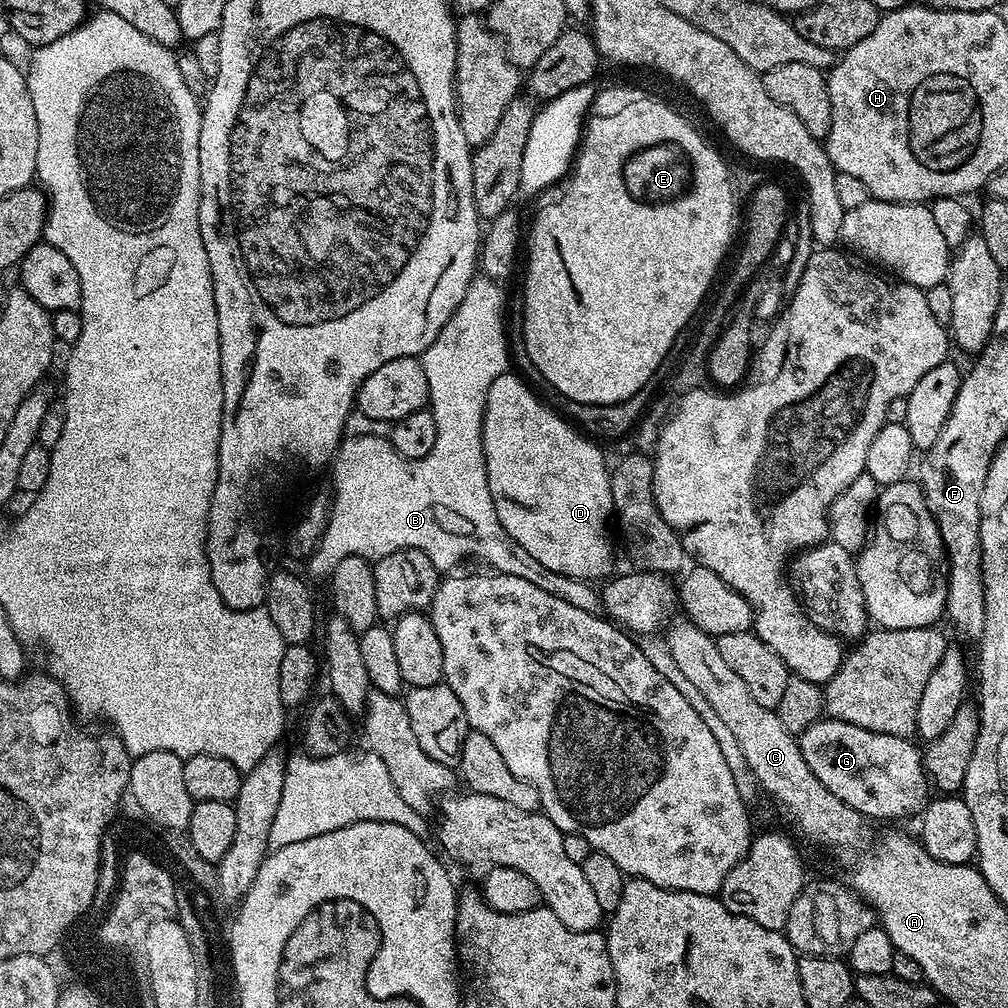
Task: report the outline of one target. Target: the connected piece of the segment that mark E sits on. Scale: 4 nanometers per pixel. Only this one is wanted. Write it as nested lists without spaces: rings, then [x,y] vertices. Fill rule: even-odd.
[[[597,91],[595,100],[592,103],[591,111],[587,114],[587,123],[583,125],[583,133],[579,140],[578,151],[574,157],[574,163],[570,168],[570,175],[567,177],[568,185],[564,188],[564,193],[557,198],[553,204],[548,204],[532,220],[532,233],[526,236],[526,256],[528,252],[528,273],[524,276],[524,352],[528,355],[530,363],[536,367],[536,372],[553,388],[556,392],[564,395],[565,401],[573,400],[579,404],[617,404],[634,394],[638,390],[650,384],[651,376],[664,364],[664,359],[668,356],[668,351],[676,344],[676,339],[680,336],[680,331],[692,320],[692,315],[700,308],[700,303],[704,300],[704,295],[708,292],[708,287],[712,284],[712,279],[716,276],[716,267],[720,264],[720,259],[728,252],[728,247],[732,244],[732,235],[737,235],[738,220],[736,224],[736,199],[737,193],[734,191],[734,176],[728,173],[728,168],[724,165],[724,160],[704,141],[704,136],[687,120],[684,116],[679,116],[672,108],[664,108],[660,100],[640,100],[636,92],[604,92]]]

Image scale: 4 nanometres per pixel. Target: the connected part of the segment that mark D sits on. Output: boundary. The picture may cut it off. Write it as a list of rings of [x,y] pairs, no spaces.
[[[512,375],[494,378],[490,394],[486,394],[482,422],[486,474],[490,494],[494,498],[494,510],[498,510],[498,522],[502,522],[506,534],[510,534],[510,538],[514,538],[514,542],[518,542],[526,554],[542,562],[546,570],[554,570],[554,574],[566,574],[566,578],[603,581],[614,572],[612,536],[608,533],[608,520],[610,524],[614,516],[610,464],[604,461],[599,443],[573,427],[563,415],[560,417],[546,405],[540,404],[539,398],[518,377]]]

